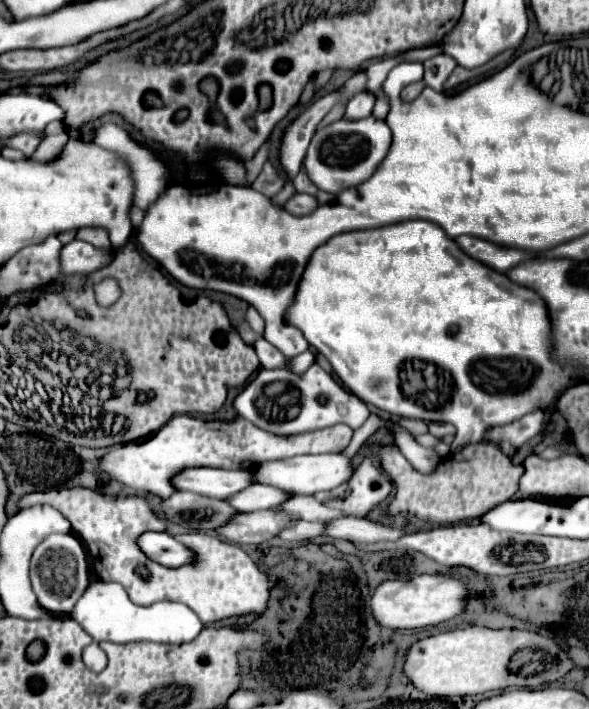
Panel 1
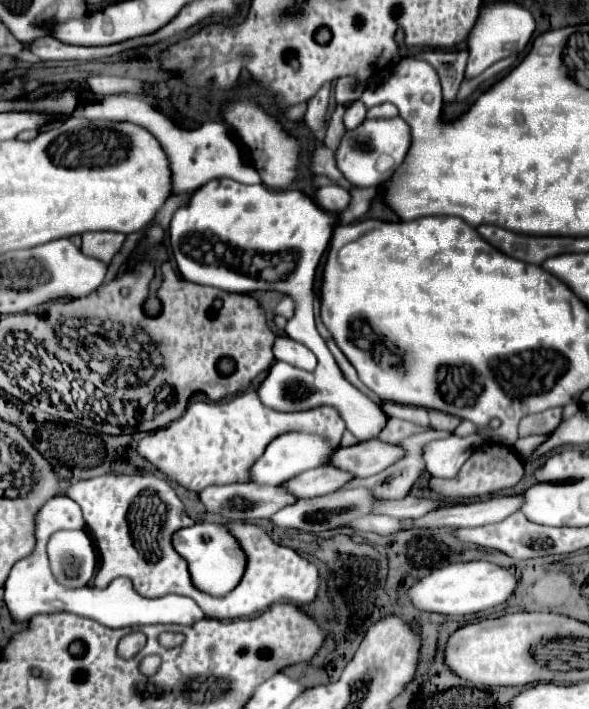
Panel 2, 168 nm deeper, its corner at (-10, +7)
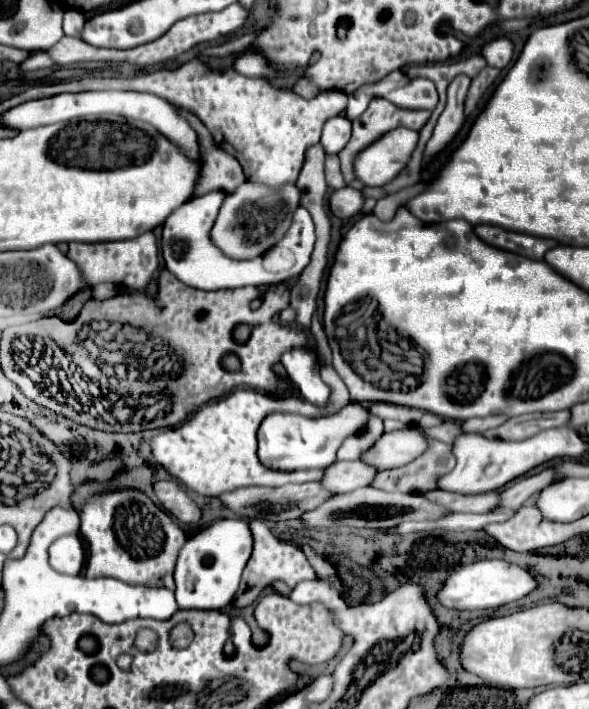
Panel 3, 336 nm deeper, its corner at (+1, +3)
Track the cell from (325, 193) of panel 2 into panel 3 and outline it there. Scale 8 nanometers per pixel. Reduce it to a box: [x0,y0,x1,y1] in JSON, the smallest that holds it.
[329,187,361,219]

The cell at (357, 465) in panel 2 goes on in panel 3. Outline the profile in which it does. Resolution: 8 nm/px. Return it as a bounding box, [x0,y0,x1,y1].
[361,429,427,471]

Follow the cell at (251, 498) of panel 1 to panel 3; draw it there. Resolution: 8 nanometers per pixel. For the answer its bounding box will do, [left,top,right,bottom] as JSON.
[321,461,377,493]

